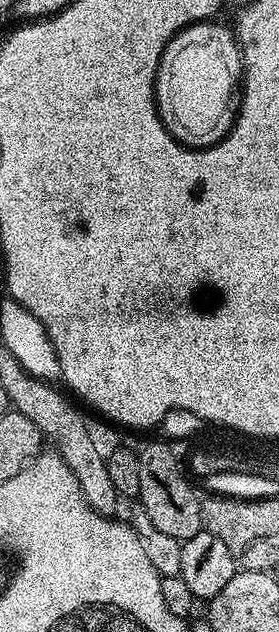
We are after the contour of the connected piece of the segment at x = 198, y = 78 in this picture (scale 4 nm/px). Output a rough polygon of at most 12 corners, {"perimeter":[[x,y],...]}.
{"perimeter":[[234,29],[167,42],[157,113],[189,148],[233,129],[245,61]]}

